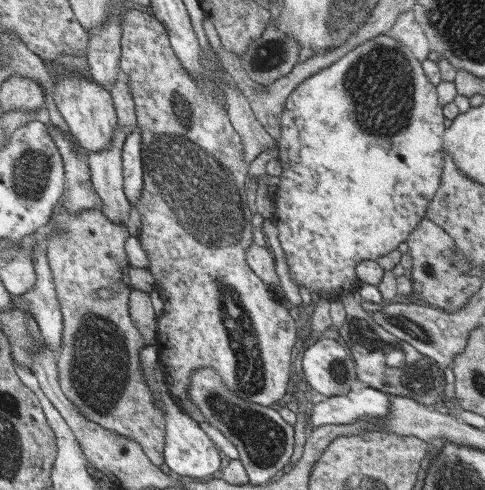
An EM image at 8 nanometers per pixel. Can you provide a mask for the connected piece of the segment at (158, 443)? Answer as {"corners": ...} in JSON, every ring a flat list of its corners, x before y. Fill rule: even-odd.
{"corners":[[63,205,55,207,47,227,44,245,63,323,56,361,60,389,87,420,138,442,148,459,159,466,164,462,166,424,162,404,152,399,152,388,144,380,140,362,140,348,149,347,149,344,145,344,128,312,128,294,131,289,128,271,131,266,125,244,126,239,130,238,129,233,123,224,109,222,109,218,100,210,67,214],[107,288,112,292,112,297,99,296,99,290]]}

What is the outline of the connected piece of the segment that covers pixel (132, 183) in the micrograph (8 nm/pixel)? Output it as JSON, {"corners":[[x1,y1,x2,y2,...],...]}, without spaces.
{"corners":[[138,127,126,132,121,148,122,187,128,202,135,207,142,189,141,136]]}

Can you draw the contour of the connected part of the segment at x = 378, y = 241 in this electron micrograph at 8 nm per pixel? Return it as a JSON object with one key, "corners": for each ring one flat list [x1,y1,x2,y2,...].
{"corners":[[387,33,381,34,358,44,333,64,299,83,285,99,277,122,279,140,274,141,274,146,282,168,277,176,277,194,281,196,276,195,272,201,275,210,271,221,278,230,289,276,310,292,329,293,339,298,360,285,353,278,355,264,362,260,375,261,397,244,406,242,425,217,425,208,439,186,443,168,441,140,445,124,435,88,429,84,421,62,413,57,409,47]]}

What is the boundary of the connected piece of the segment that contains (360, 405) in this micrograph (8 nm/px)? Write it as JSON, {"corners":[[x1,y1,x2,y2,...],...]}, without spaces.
{"corners":[[357,386,345,394,310,405,309,426,313,429,323,424,346,425,359,417,384,417,390,411,389,398,389,394,369,386]]}

